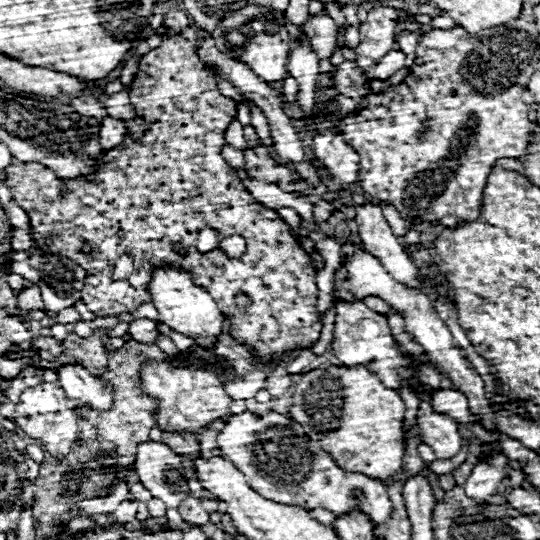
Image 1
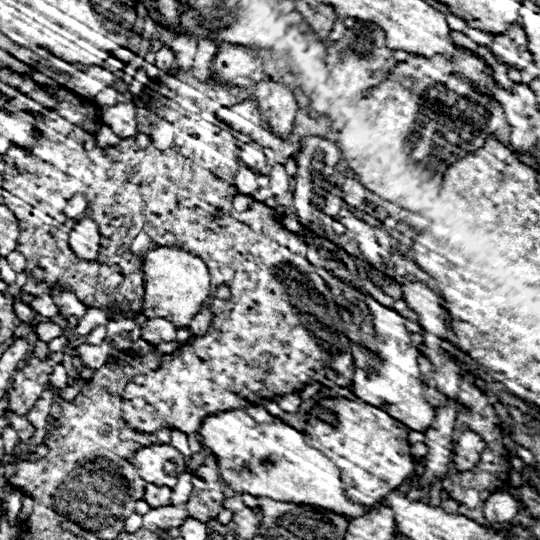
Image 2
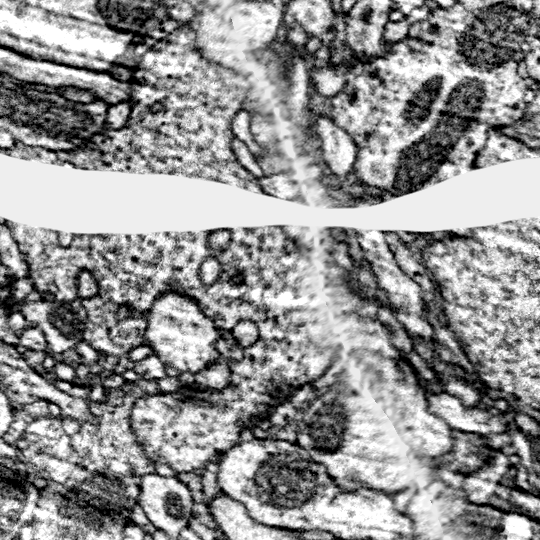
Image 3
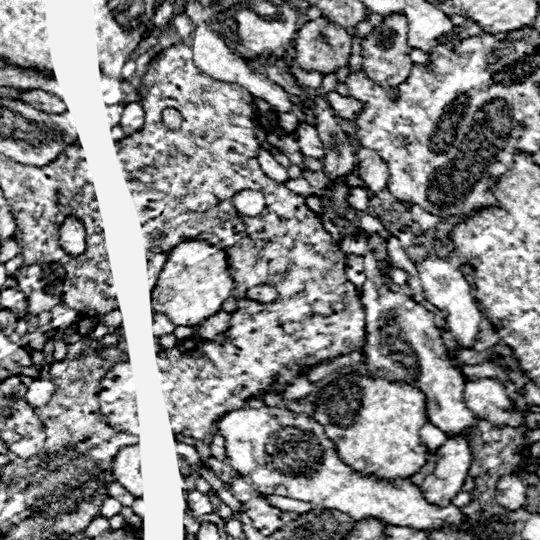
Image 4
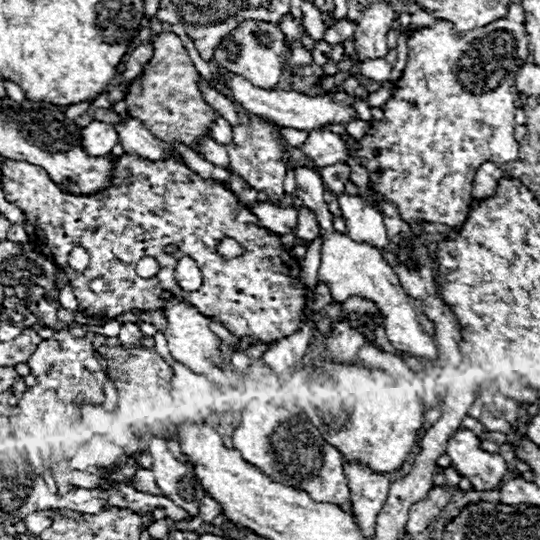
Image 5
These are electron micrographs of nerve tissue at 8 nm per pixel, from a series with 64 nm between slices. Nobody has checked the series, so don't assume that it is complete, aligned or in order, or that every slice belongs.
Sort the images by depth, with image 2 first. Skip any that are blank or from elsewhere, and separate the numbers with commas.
2, 4, 3, 1, 5

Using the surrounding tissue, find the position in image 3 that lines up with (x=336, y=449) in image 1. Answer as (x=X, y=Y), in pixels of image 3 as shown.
(x=340, y=468)

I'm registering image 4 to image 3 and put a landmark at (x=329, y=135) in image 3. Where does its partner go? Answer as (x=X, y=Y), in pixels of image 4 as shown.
(x=360, y=152)

